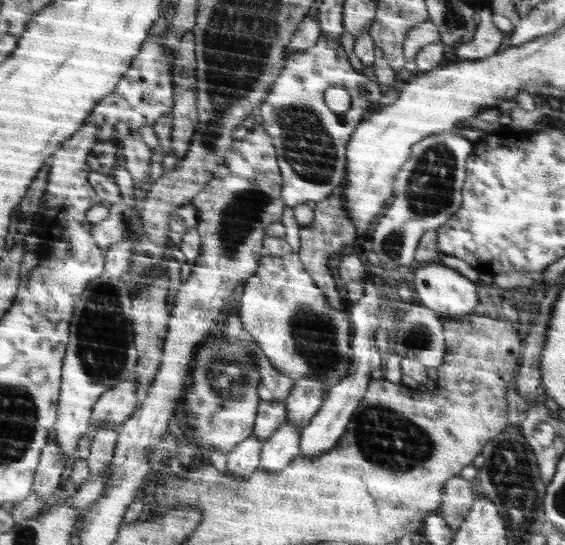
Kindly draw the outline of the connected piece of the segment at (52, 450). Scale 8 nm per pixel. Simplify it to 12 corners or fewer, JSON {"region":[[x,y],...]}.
{"region":[[54,439],[42,452],[35,495],[47,502],[59,490],[67,456]]}

